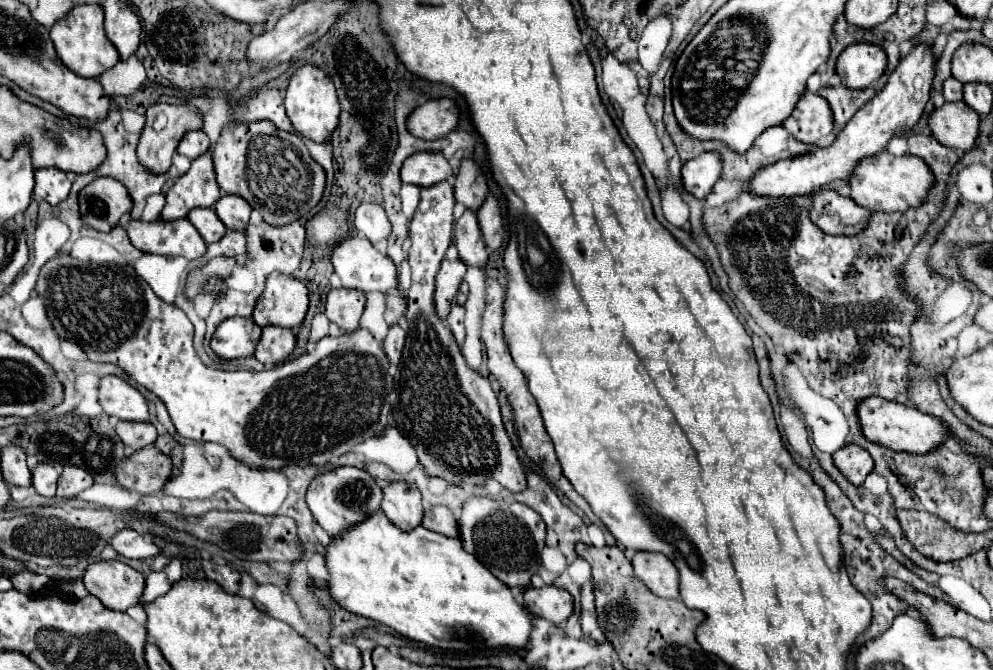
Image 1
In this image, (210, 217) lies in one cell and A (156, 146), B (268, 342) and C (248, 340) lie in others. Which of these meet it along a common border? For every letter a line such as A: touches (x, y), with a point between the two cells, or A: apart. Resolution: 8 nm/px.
A: apart
B: apart
C: apart

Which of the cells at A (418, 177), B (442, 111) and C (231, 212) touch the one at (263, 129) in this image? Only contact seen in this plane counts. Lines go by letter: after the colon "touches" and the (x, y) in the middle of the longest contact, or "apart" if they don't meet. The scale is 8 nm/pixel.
A: apart
B: apart
C: touches (241, 197)

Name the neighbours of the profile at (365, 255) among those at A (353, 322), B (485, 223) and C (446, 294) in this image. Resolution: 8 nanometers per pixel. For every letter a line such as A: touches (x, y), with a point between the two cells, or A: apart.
A: touches (354, 288)
B: apart
C: apart

